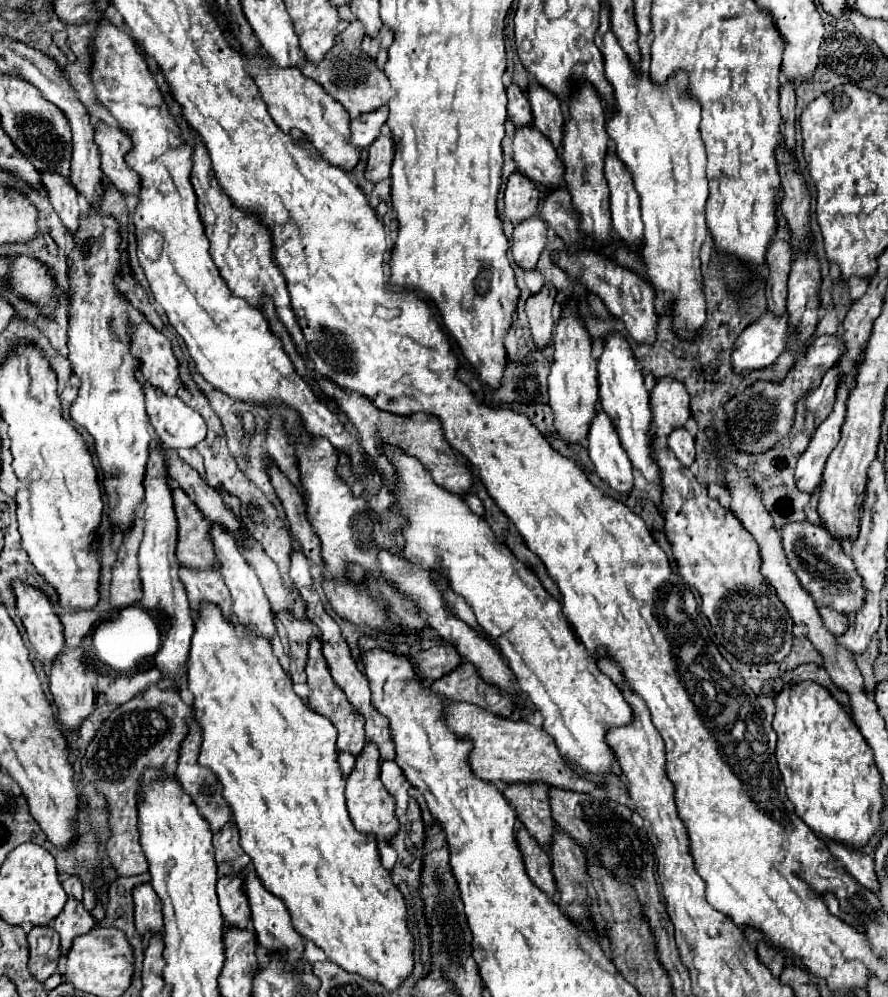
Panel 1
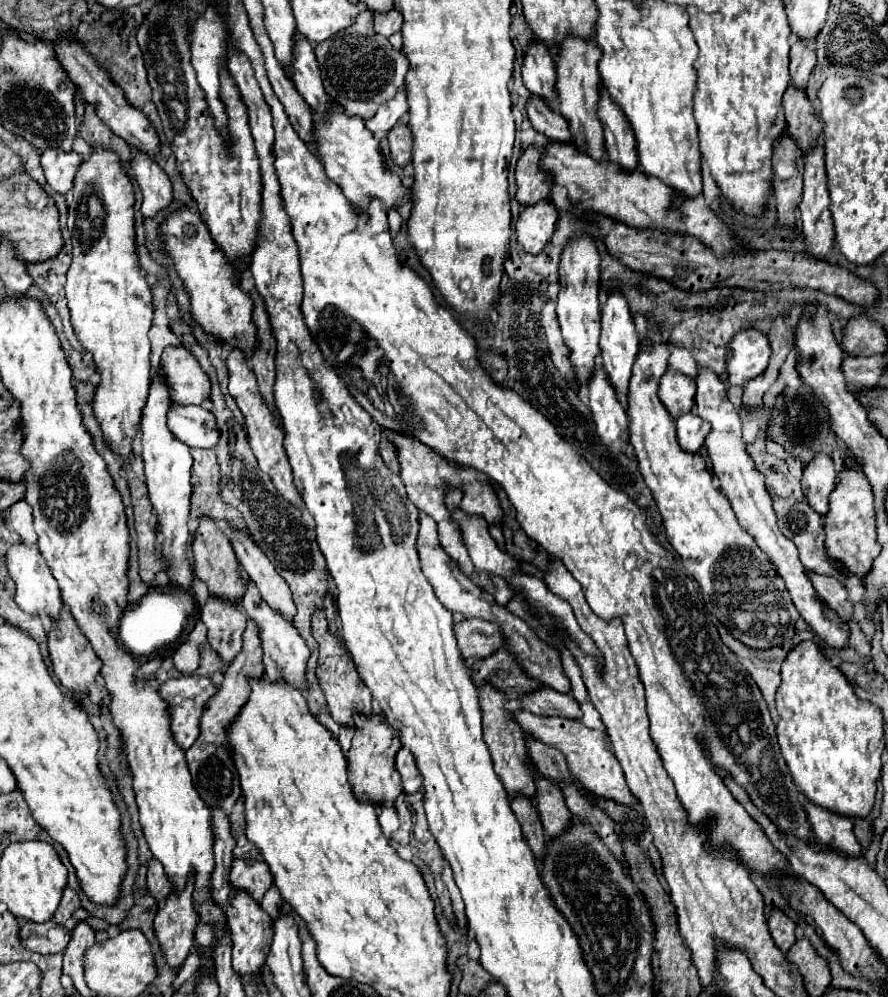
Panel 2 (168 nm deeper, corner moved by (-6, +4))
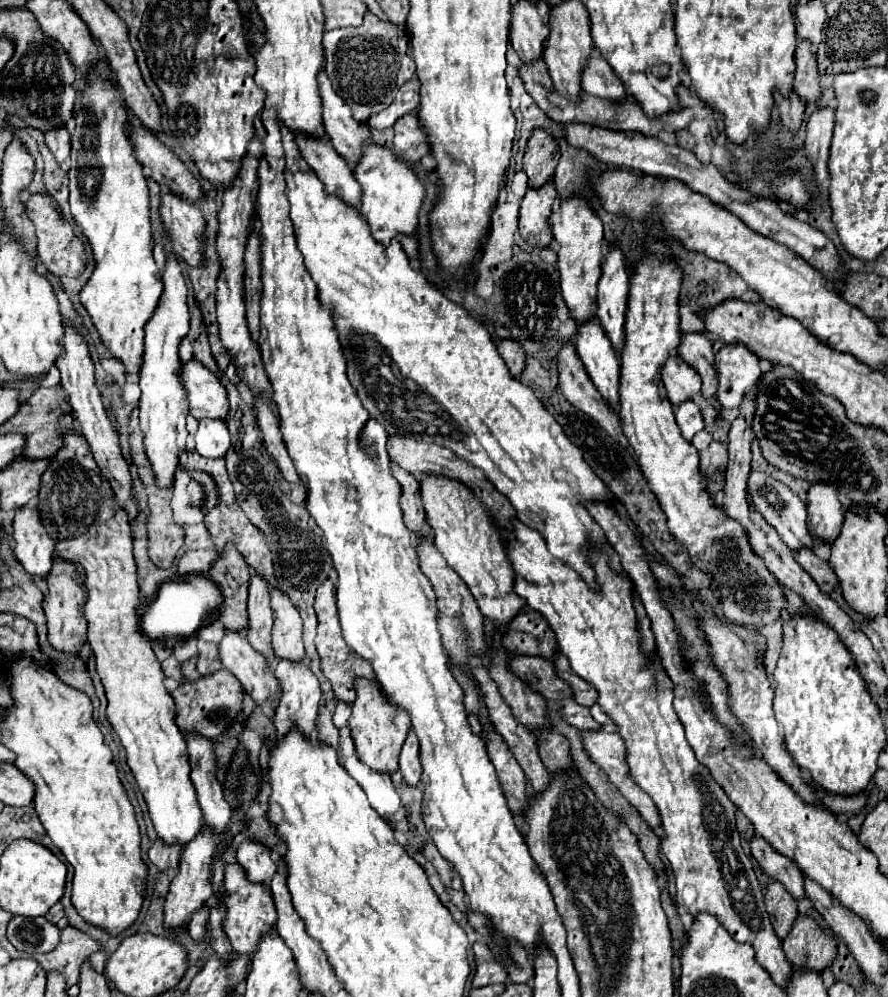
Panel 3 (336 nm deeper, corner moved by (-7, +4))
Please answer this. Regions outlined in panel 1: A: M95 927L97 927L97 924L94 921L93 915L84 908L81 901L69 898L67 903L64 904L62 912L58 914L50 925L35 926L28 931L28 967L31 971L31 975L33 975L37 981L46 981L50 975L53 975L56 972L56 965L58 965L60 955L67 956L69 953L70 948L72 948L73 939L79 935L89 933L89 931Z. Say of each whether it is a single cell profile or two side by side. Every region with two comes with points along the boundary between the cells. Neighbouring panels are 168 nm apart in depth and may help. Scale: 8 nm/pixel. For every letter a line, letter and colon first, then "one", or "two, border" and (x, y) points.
A: two, border (51, 923), (52, 928), (59, 937), (59, 952), (61, 954)

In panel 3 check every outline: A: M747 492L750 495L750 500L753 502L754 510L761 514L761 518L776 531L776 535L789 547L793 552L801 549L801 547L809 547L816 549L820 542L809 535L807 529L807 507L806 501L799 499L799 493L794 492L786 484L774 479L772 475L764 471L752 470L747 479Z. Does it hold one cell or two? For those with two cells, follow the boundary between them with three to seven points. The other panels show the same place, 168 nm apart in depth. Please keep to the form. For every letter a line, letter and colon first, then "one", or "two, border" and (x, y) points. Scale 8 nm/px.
A: one

